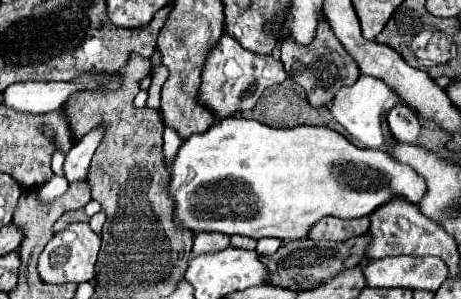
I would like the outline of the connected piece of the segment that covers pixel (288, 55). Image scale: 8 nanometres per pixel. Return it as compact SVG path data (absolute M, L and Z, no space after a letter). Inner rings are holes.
M322 18L322 22L318 22L318 32L310 46L298 46L298 42L294 42L292 38L284 38L280 52L282 52L280 60L284 64L284 70L288 72L288 76L294 78L294 82L298 82L306 90L306 98L308 98L310 106L314 106L314 108L330 104L342 86L354 84L360 76L358 64L350 58L350 54L338 42L338 38L330 30L330 24L326 22L326 18ZM296 48L310 48L310 50L306 50L296 60Z

